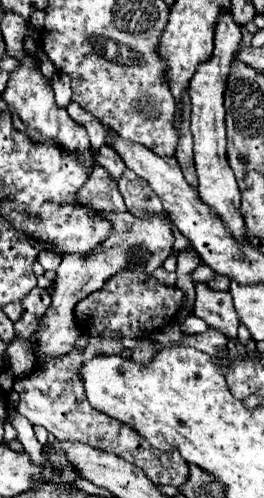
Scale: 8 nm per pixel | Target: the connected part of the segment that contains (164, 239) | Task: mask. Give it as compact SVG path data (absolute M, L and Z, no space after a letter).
M130 212L104 214L104 218L112 222L112 232L102 244L98 244L98 248L92 250L92 254L62 256L62 262L56 270L56 290L52 294L52 306L42 316L42 326L30 338L40 356L64 356L74 348L74 342L80 336L74 322L74 306L78 300L102 288L102 284L122 268L150 274L154 268L162 266L162 262L172 254L174 232L170 220L158 214L144 214L138 218Z

